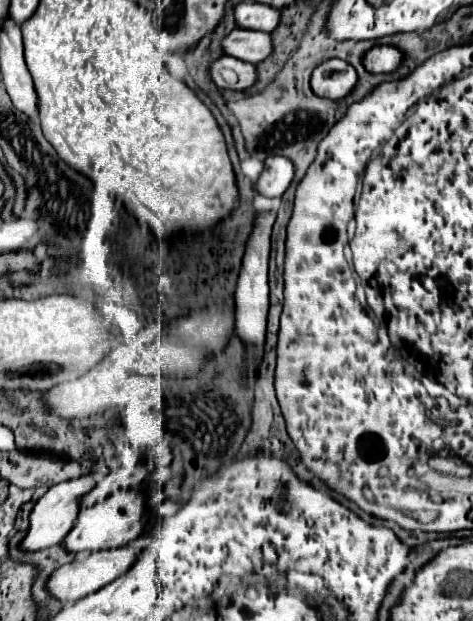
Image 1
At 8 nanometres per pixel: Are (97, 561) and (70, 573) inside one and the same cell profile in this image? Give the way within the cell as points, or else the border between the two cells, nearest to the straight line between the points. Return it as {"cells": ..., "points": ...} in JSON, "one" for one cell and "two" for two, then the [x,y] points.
{"cells":"one","points":[[83,567]]}

